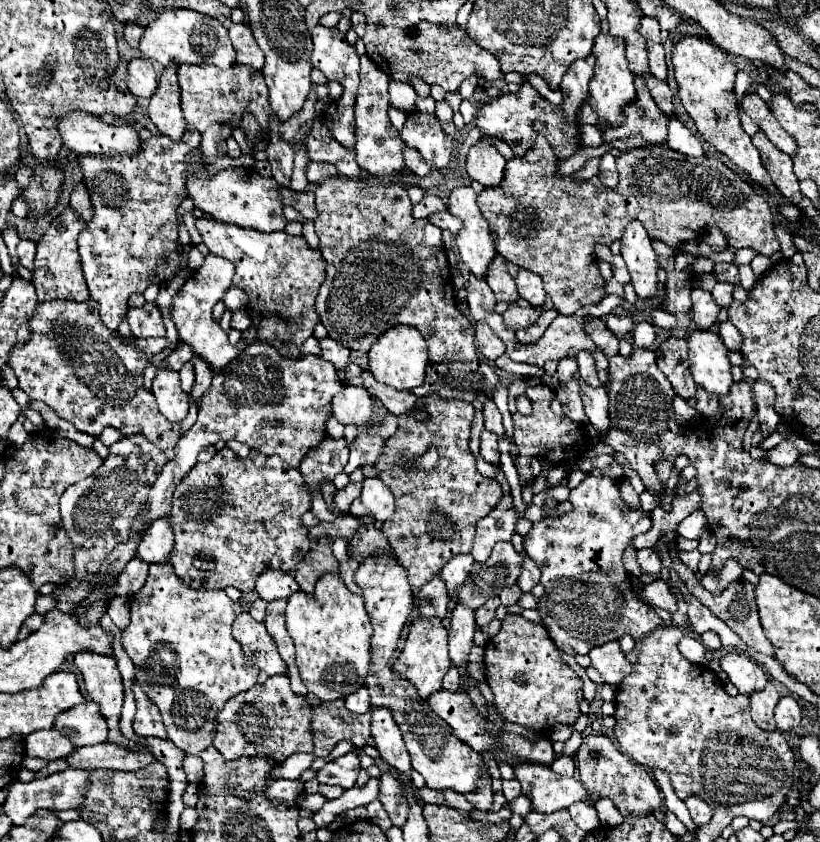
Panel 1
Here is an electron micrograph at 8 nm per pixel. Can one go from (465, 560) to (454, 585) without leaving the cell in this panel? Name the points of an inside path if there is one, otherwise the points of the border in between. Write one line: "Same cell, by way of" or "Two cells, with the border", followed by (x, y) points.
Same cell, by way of (452, 583)

